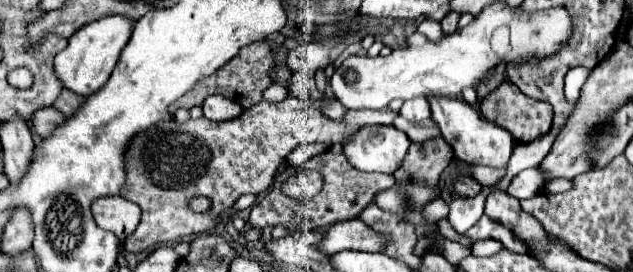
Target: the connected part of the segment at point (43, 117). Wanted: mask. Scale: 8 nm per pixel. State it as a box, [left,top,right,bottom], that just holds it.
[31,106,63,138]

